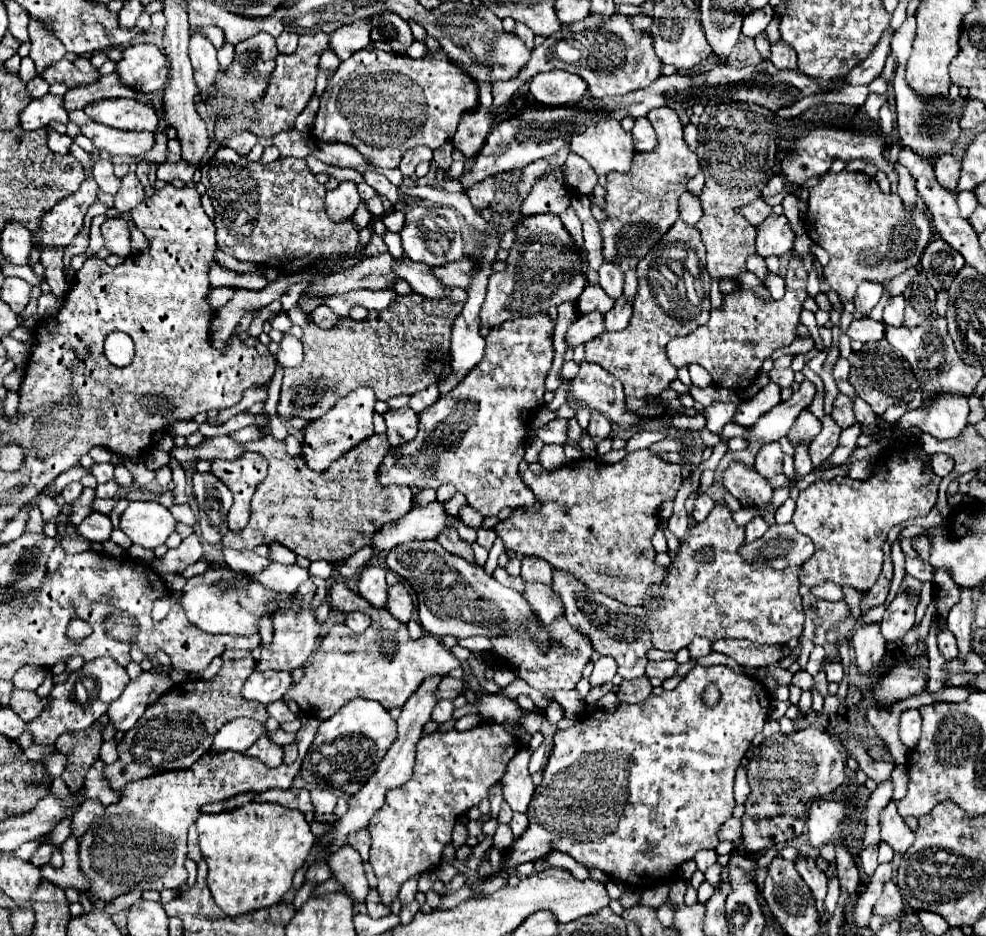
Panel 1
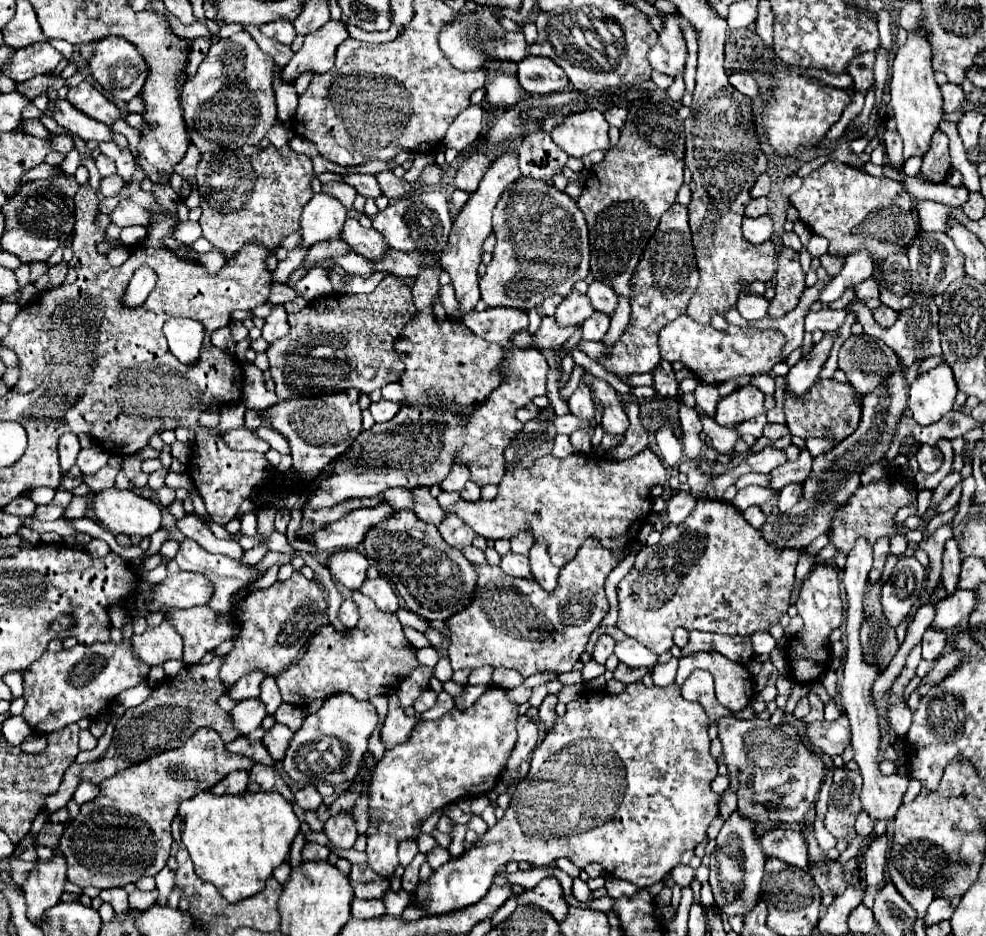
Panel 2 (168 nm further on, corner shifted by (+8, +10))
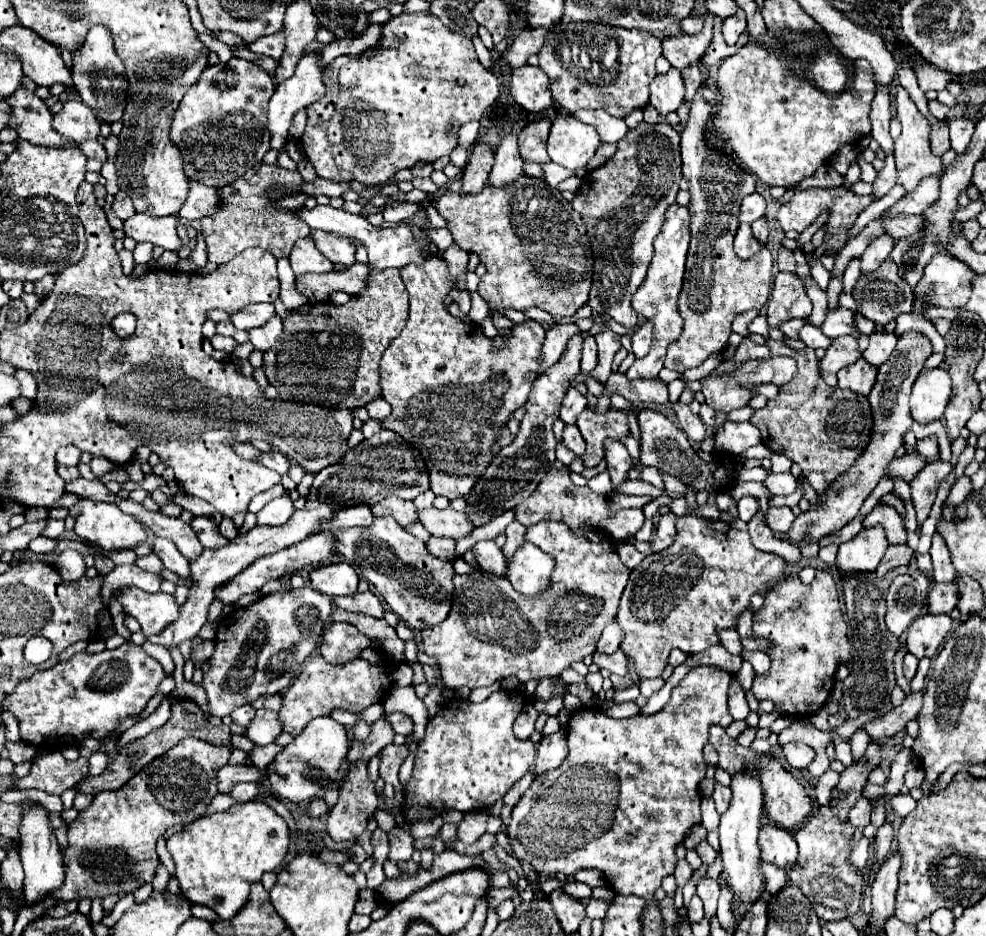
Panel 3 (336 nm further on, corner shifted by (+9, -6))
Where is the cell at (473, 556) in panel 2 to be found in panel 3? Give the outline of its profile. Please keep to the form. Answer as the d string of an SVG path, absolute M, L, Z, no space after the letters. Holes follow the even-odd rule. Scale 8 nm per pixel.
M430 538L430 542L426 542L426 546L434 556L438 556L442 560L454 562L456 558L460 558L456 554L456 542L450 538Z

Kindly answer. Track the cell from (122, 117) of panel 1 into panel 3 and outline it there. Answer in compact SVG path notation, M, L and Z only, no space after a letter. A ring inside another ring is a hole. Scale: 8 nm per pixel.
M76 100L66 102L64 108L54 116L54 128L74 142L84 142L100 136L100 120L84 102Z

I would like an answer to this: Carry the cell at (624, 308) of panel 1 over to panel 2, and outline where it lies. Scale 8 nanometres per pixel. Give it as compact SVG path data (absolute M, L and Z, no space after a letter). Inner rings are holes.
M589 316L585 322L583 322L583 338L585 340L595 340L595 342L599 342L603 336L605 336L605 332L607 332L607 328L609 328L609 320L605 320L605 316Z

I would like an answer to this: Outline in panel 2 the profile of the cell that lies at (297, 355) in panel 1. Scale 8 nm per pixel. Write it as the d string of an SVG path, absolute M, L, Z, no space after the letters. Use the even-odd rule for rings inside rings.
M275 306L271 310L271 314L265 318L265 326L263 326L263 338L267 342L275 342L283 336L289 334L289 324L287 324L287 312L283 306Z

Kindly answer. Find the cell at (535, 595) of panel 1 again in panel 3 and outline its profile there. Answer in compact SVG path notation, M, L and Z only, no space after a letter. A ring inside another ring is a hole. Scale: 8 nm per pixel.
M482 540L482 542L476 542L472 546L474 554L476 554L476 560L478 560L478 566L484 570L484 572L492 572L496 576L506 576L506 558L502 554L502 550L496 546L494 540Z

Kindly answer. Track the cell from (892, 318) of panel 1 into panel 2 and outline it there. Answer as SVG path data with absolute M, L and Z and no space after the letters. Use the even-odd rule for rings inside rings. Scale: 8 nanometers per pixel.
M881 306L879 310L873 312L873 318L875 318L875 322L881 328L891 328L895 324L895 320L897 320L897 312L891 310L891 308L887 308L887 306Z

